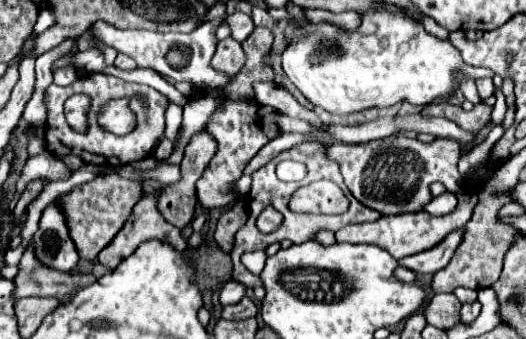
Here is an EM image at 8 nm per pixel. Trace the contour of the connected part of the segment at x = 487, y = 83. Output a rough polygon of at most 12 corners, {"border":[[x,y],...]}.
{"border":[[492,78],[476,80],[478,94],[482,100],[494,94]]}

